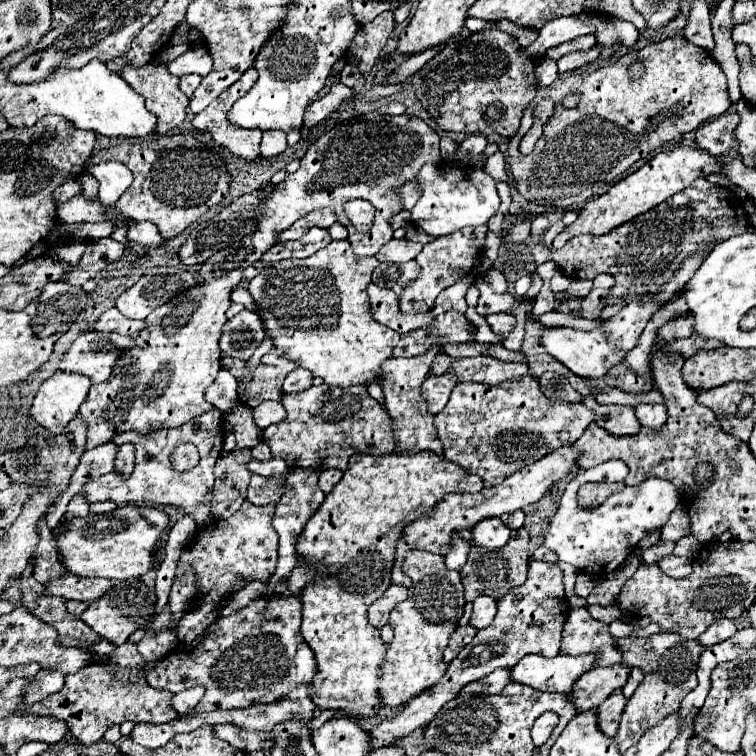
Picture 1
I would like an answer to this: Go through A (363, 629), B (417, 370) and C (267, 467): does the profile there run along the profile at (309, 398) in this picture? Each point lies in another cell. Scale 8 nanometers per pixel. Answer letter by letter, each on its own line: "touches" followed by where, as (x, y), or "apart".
A: touches (368, 452)
B: touches (393, 428)
C: touches (284, 460)

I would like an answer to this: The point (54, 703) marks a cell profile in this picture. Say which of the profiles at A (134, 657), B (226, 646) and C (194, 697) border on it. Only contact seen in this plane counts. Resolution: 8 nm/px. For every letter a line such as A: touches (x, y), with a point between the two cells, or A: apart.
A: touches (129, 666)
B: touches (158, 688)
C: touches (172, 705)

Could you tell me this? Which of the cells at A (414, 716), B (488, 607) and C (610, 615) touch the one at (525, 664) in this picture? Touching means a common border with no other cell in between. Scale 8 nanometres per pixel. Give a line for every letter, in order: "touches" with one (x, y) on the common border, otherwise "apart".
A: touches (534, 653)
B: apart
C: apart

